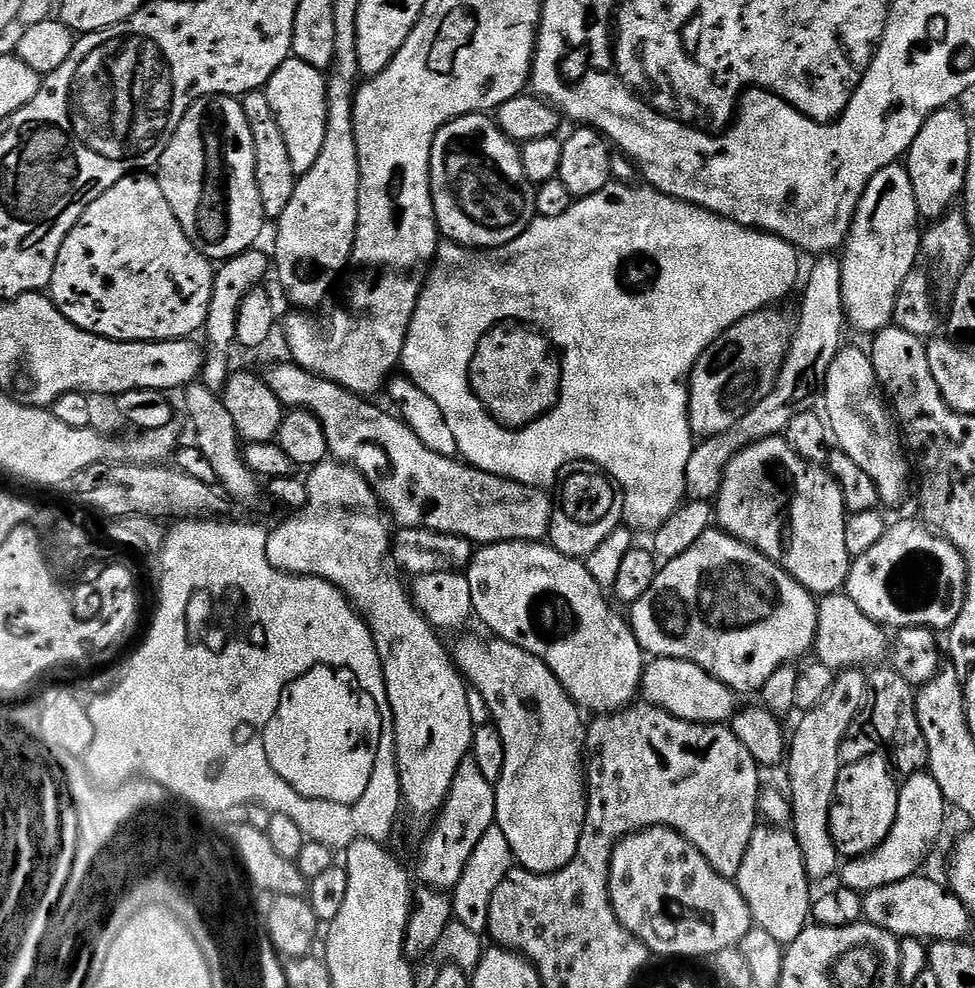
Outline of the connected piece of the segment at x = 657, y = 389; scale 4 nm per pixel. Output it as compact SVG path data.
M609 182L605 188L598 190L598 194L579 197L579 199L572 203L570 210L566 210L566 214L558 214L558 218L537 216L526 231L518 234L518 238L514 238L514 242L503 244L501 248L464 248L461 244L441 243L437 247L436 258L429 267L428 279L425 280L420 297L416 300L416 309L410 318L406 342L400 355L400 364L402 365L403 375L414 381L423 392L430 394L430 398L434 398L434 402L438 402L438 407L442 409L442 414L446 414L446 423L450 426L450 434L454 434L457 453L467 463L471 464L473 468L489 472L495 476L501 476L507 480L513 480L519 484L525 484L531 488L547 489L549 487L548 484L553 483L555 485L557 483L560 473L569 466L576 466L581 462L588 466L595 466L597 469L607 472L616 481L624 497L623 523L637 533L645 532L645 534L651 534L656 529L661 528L686 500L684 490L686 486L686 462L690 462L690 454L694 447L692 427L688 421L688 379L692 376L692 371L698 362L698 358L702 358L705 350L730 326L734 326L739 320L746 318L750 314L763 312L765 308L773 307L777 302L780 302L776 300L786 299L791 294L792 287L796 284L796 279L798 279L797 284L801 279L802 268L800 272L800 259L802 259L802 256L794 245L787 244L781 236L773 236L770 232L759 232L757 228L747 228L738 222L727 220L725 216L719 216L705 208L687 204L685 200L679 200L673 196L662 194L656 188L647 186L636 187L632 184Z

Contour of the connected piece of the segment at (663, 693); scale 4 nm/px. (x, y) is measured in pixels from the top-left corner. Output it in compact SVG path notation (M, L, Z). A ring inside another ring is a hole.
M665 656L649 659L645 663L642 700L671 716L689 720L691 724L724 724L731 721L738 711L737 693L718 682L718 678L702 670L702 666L694 666L694 662Z

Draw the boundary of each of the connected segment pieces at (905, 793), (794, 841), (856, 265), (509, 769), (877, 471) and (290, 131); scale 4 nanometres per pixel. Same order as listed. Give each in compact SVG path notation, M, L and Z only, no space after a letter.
M925 770L907 777L900 784L898 814L894 818L892 833L868 855L841 863L838 869L839 883L855 892L867 894L917 875L944 832L944 815L947 812L950 812L950 808L945 801L944 791L931 772Z
M758 826L754 830L754 834L750 838L750 846L746 846L746 858L742 858L742 867L739 868L734 883L736 889L742 894L742 898L746 898L746 906L752 915L753 925L755 925L757 928L768 931L772 937L778 938L778 942L780 944L785 946L792 944L794 942L794 938L798 938L798 934L802 934L802 930L809 927L810 917L812 914L812 901L814 899L814 891L812 892L812 887L814 887L814 884L808 875L808 871L806 870L806 862L802 858L802 846L798 846L798 838L787 827Z
M900 162L886 166L878 174L874 174L872 181L866 186L842 249L842 298L844 315L851 327L853 324L860 332L875 334L892 324L894 302L900 296L904 283L913 275L912 267L916 264L916 256L918 260L921 255L921 235L922 217L918 202L914 202L914 186L910 186L907 167Z
M487 638L488 640L460 640L454 647L454 659L456 666L460 670L460 675L474 689L478 695L484 699L484 704L488 707L491 723L500 732L502 742L506 746L506 762L502 766L502 774L500 781L494 787L496 790L496 823L503 834L506 841L510 844L515 863L521 868L525 868L528 872L557 872L562 870L574 858L574 854L578 850L578 842L582 838L582 830L584 829L584 819L588 813L588 798L586 795L586 776L582 771L582 757L586 752L586 720L582 715L581 709L568 697L568 691L560 685L558 678L549 670L538 658L534 658L534 654L530 654L526 650L522 650L518 646L514 646L510 642L499 638Z
M841 347L834 362L830 362L824 383L822 412L831 439L840 443L837 444L839 451L850 454L850 458L870 474L880 495L880 504L885 509L900 508L908 500L908 468L910 472L902 436L876 381L871 355L865 349L863 352L860 348L848 347Z
M289 58L282 62L282 66L278 66L278 70L274 70L274 74L268 79L266 91L270 98L270 110L274 110L274 118L278 118L286 151L290 153L294 174L297 178L304 176L310 166L318 162L318 154L322 154L322 142L326 139L328 81L325 73L310 66L310 62Z

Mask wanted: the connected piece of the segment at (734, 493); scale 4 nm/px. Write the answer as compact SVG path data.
M783 435L771 436L762 442L754 442L750 446L746 446L746 450L739 452L726 466L720 492L714 498L714 520L718 525L719 531L725 532L728 536L733 536L735 540L741 540L744 544L749 544L751 548L757 548L763 556L770 558L782 570L786 570L786 574L790 574L790 578L797 580L804 589L817 598L829 596L831 592L839 592L847 585L848 575L852 569L854 559L846 550L846 522L848 517L849 513L844 507L842 490L831 472L828 471L827 467L821 466L819 463L803 460L788 445L788 441L785 440Z

